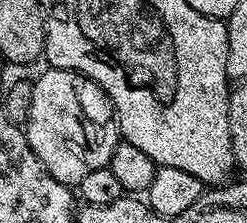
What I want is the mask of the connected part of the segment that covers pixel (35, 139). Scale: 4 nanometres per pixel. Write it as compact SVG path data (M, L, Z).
M49 67L38 79L32 80L31 113L26 117L23 130L35 157L55 181L75 185L94 169L108 167L111 153L117 148L119 132L109 125L104 131L89 120L81 99L77 96L79 76L76 71Z

